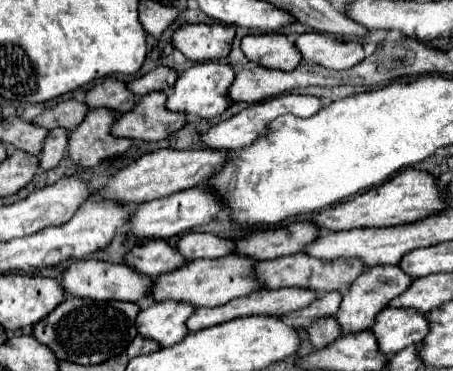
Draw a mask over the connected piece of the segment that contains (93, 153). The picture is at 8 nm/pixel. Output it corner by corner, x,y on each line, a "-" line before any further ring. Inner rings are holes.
109,108
89,110
79,128
75,128
69,136
69,158
75,164
93,168
101,160
125,154
131,148
133,140
117,138
111,134
115,120
117,112

